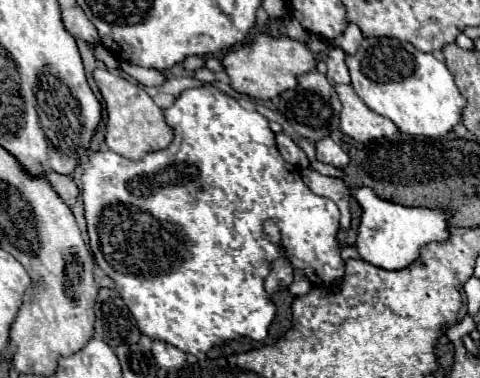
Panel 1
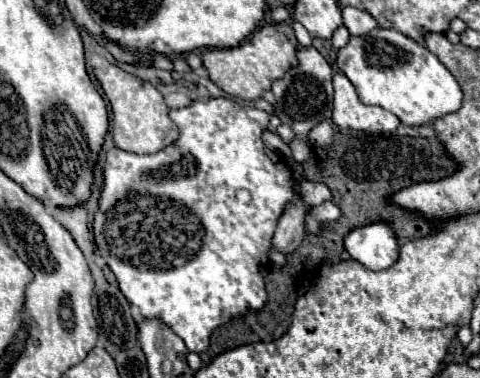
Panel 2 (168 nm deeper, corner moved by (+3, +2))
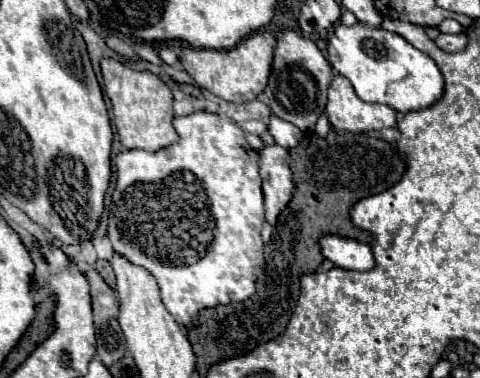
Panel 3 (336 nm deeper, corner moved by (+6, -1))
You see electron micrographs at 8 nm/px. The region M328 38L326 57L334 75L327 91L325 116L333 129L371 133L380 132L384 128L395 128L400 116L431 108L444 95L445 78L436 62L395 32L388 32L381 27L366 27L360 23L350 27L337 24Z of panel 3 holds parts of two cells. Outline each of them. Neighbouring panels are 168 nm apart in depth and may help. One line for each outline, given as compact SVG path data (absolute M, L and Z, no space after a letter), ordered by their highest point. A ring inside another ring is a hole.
M360 23L350 27L337 24L328 34L328 38L326 57L334 74L344 76L352 84L354 93L362 102L390 106L400 117L408 112L431 108L444 95L445 78L443 78L442 71L438 69L436 62L395 32L388 32L381 27L366 27Z
M334 74L332 83L327 91L328 101L325 107L325 116L328 117L333 129L348 131L352 133L380 132L384 128L397 127L398 115L395 110L384 104L373 104L362 102L358 95L354 93L352 84L341 76Z

